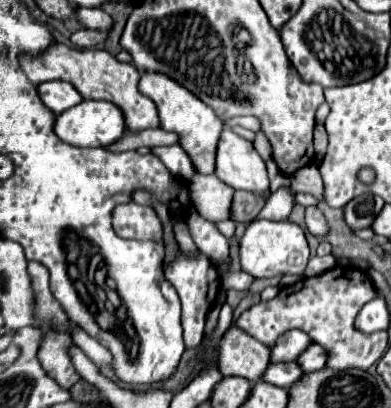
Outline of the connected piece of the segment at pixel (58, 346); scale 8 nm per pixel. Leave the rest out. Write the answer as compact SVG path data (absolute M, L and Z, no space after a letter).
M43 328L43 344L39 348L39 362L43 366L43 370L61 386L61 388L71 388L81 376L75 372L71 360L69 360L69 346L71 336L69 332L61 332L61 330L47 330Z

